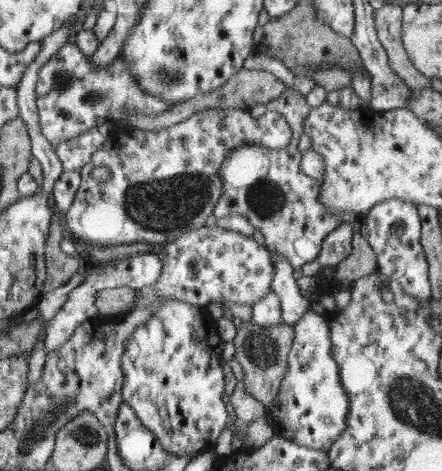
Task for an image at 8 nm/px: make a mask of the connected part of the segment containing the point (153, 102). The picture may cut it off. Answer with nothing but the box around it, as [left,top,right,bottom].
[36,41,175,148]

